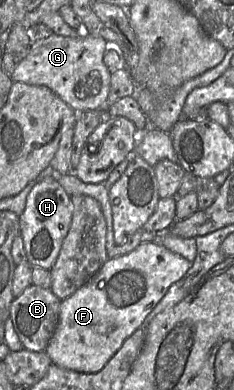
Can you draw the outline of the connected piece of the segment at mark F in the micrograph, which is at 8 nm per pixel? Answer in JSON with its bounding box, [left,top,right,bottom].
[45,242,192,373]

